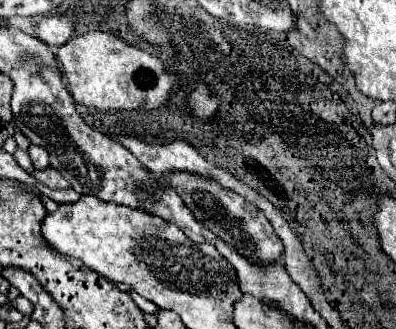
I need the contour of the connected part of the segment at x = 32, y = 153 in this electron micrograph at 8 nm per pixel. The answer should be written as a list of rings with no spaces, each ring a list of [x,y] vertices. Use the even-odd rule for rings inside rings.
[[[30,146],[28,148],[28,153],[36,170],[48,168],[48,152],[46,152],[44,148],[40,148],[40,146]]]

